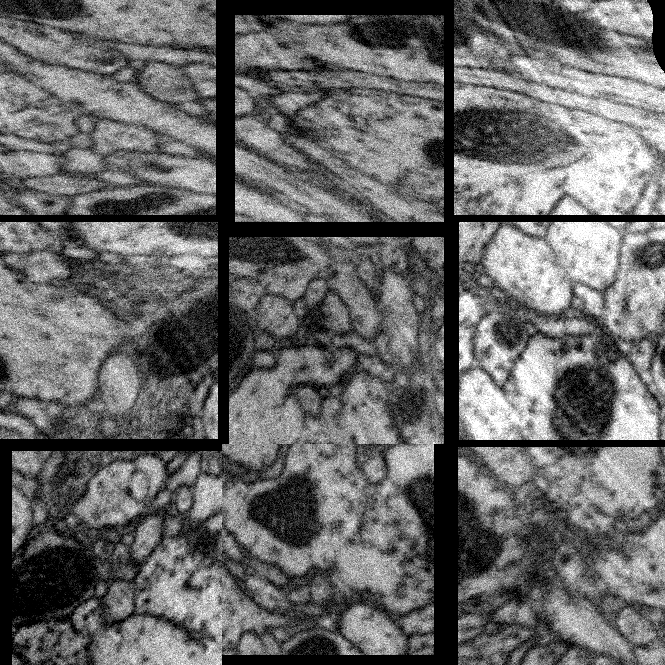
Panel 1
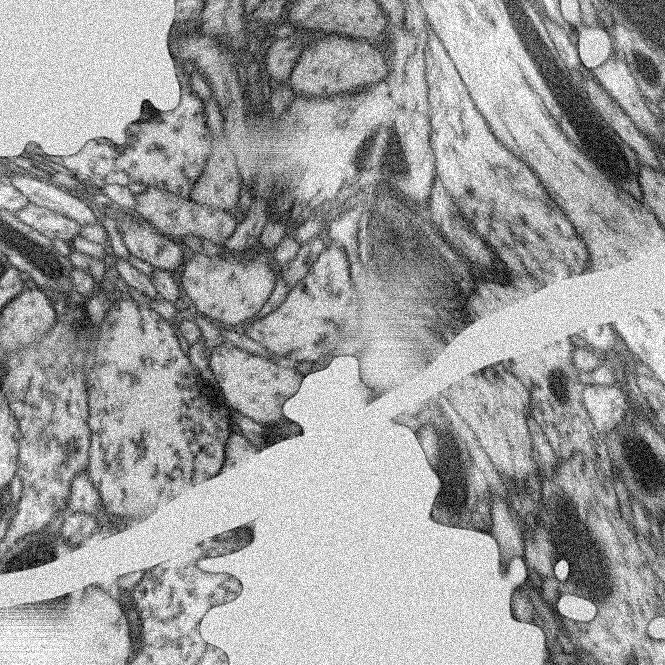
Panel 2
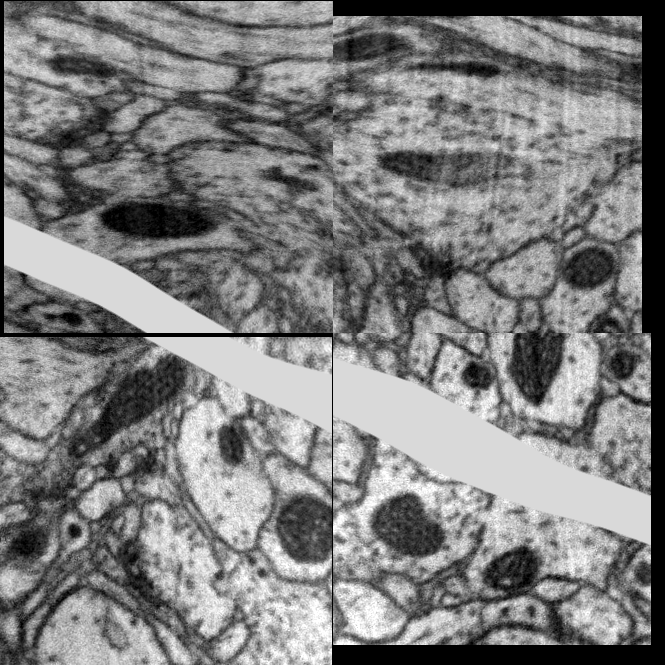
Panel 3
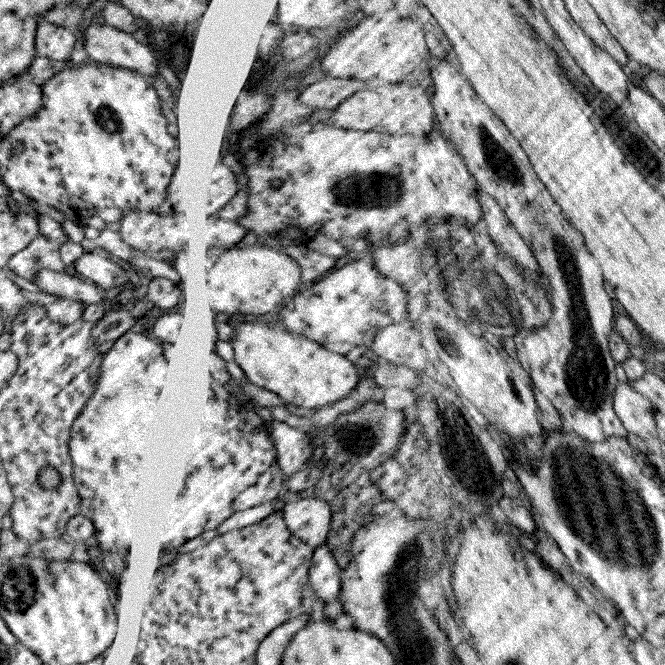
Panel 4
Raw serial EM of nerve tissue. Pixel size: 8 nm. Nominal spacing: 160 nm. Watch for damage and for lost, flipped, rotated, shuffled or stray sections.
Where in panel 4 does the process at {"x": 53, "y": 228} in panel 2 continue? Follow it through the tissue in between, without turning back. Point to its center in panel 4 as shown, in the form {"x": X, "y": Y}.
{"x": 42, "y": 254}

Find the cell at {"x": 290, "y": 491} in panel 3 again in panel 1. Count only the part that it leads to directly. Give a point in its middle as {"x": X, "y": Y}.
{"x": 296, "y": 522}

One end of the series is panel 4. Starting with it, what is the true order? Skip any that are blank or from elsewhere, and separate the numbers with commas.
4, 2, 1, 3

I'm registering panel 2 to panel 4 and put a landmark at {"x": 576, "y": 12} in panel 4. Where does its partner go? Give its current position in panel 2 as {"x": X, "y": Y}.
{"x": 548, "y": 0}

